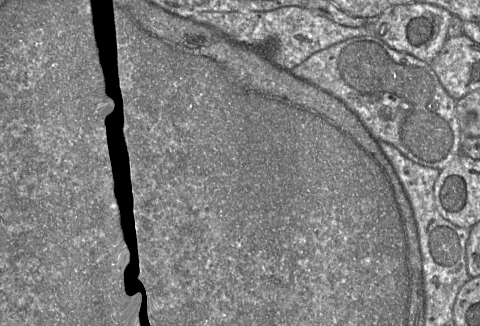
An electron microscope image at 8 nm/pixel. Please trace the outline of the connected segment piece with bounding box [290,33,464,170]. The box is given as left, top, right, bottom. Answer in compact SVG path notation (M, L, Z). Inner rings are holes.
M373 33L323 49L290 72L342 101L358 116L376 141L390 143L418 164L442 170L462 153L464 136L456 115L456 100L444 89L431 63L391 48Z

